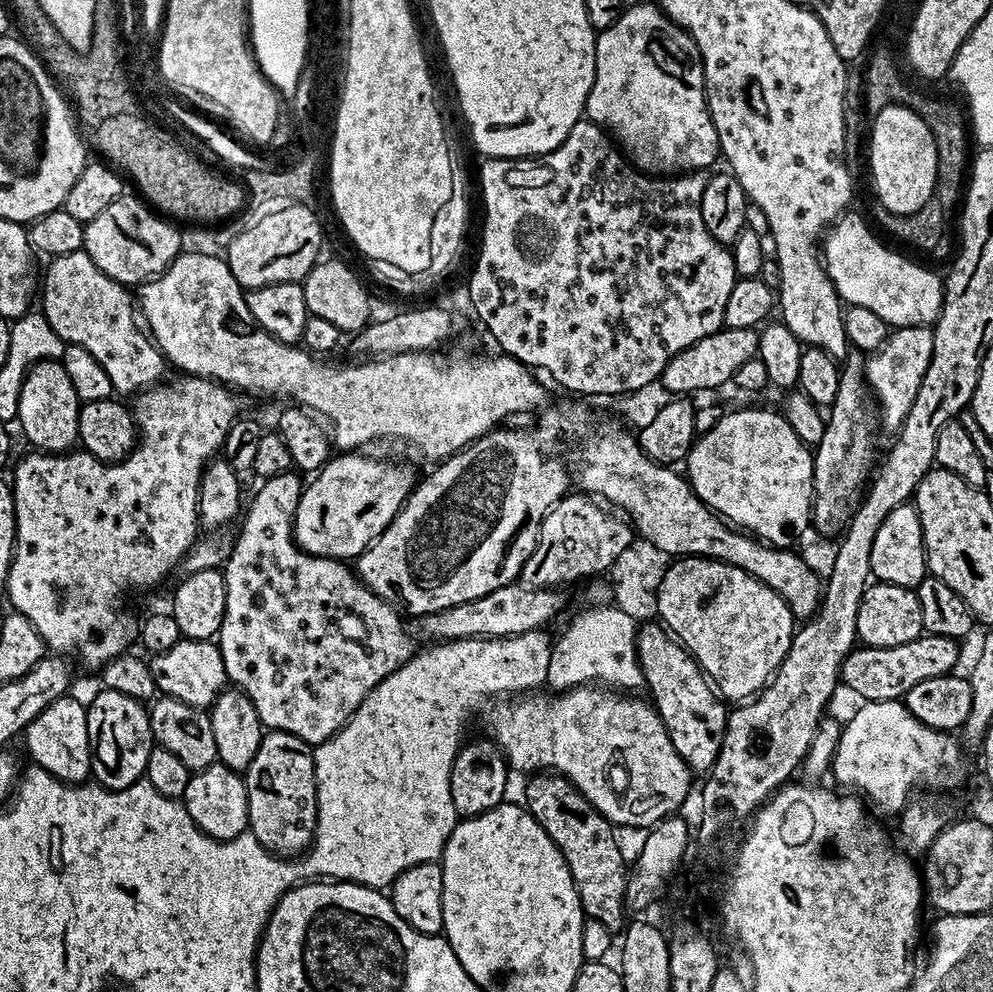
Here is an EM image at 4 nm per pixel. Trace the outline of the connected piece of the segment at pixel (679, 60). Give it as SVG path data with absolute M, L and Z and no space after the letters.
M641 2L623 9L620 17L597 35L596 73L586 105L587 119L600 125L645 174L711 169L720 156L720 143L704 94L700 51L686 29L652 4Z

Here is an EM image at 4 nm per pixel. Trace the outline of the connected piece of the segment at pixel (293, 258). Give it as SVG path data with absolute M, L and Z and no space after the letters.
M288 202L277 212L268 212L257 224L240 232L228 244L226 259L241 288L251 290L278 282L300 282L318 262L320 220L304 202Z

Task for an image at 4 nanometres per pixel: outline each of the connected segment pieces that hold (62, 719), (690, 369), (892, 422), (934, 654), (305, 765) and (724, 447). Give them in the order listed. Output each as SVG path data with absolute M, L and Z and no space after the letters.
M72 694L50 702L50 706L46 706L46 710L42 710L42 714L38 714L38 718L24 729L23 740L32 755L31 763L64 784L82 784L92 776L88 710L85 701L75 700Z
M721 327L720 331L694 342L694 346L686 346L666 366L666 370L660 375L659 387L664 387L668 394L692 394L688 392L708 392L711 388L720 388L725 383L731 381L732 375L738 370L738 366L744 365L745 362L757 359L760 351L760 333L756 328L725 328Z
M931 327L897 328L878 351L867 357L866 375L871 395L878 405L878 420L883 427L885 424L891 430L899 429L918 394L918 386L922 386L922 378L930 366L933 350Z
M922 634L914 638L914 642L902 642L902 646L889 648L853 647L840 663L840 680L861 701L882 702L883 700L903 701L905 694L918 686L918 682L926 682L926 678L947 676L960 660L961 645L949 636L933 636Z
M265 731L254 762L242 775L248 791L248 831L275 856L296 858L307 852L316 831L316 767L310 745L294 734Z
M744 408L741 412L729 411L712 429L703 433L693 443L691 450L688 451L688 459L686 461L686 467L688 467L686 479L692 485L692 492L698 494L700 501L707 508L712 509L717 516L727 521L729 525L763 540L765 544L791 549L793 547L792 540L798 539L807 528L810 528L810 517L812 514L812 458L813 453L810 451L809 445L804 444L798 438L798 434L794 434L794 430L785 422L783 415L779 411L763 412L760 408Z

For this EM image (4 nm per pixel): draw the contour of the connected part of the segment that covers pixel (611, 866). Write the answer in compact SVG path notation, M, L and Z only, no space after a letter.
M540 770L535 774L529 775L524 784L524 796L526 807L529 814L546 830L546 834L558 846L566 866L570 870L570 878L574 878L574 886L578 890L580 905L585 917L594 922L602 922L606 930L614 934L623 933L626 927L626 907L624 895L627 890L627 880L629 876L629 865L624 865L624 852L620 849L620 844L616 841L614 826L594 806L586 797L579 792L564 776L559 774L549 774L547 771Z

